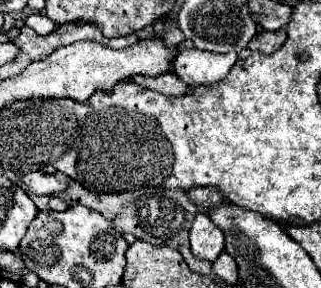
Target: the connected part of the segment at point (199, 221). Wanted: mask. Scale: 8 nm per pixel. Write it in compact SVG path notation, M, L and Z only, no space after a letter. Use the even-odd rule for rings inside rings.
M198 212L196 220L190 228L190 246L192 254L200 260L214 262L220 252L224 250L224 234L222 230L210 220L206 212Z

